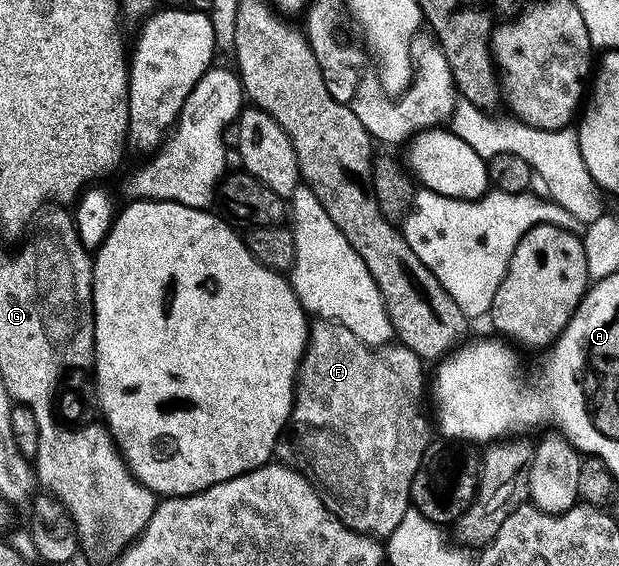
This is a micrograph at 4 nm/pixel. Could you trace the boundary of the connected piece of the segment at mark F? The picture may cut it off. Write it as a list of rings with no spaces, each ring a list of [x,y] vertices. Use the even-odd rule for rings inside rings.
[[[317,320],[309,327],[309,341],[305,344],[305,354],[301,358],[301,367],[297,369],[297,384],[293,388],[293,412],[291,415],[291,434],[293,430],[293,442],[297,445],[297,458],[301,461],[300,473],[304,474],[309,485],[316,490],[321,502],[336,518],[348,528],[360,534],[367,534],[378,540],[388,539],[390,534],[399,528],[403,516],[411,509],[409,497],[409,485],[415,476],[417,467],[422,465],[421,453],[429,446],[429,422],[421,411],[421,393],[427,390],[427,374],[423,360],[415,352],[400,344],[386,344],[376,350],[360,342],[347,328],[343,328],[337,322]]]

